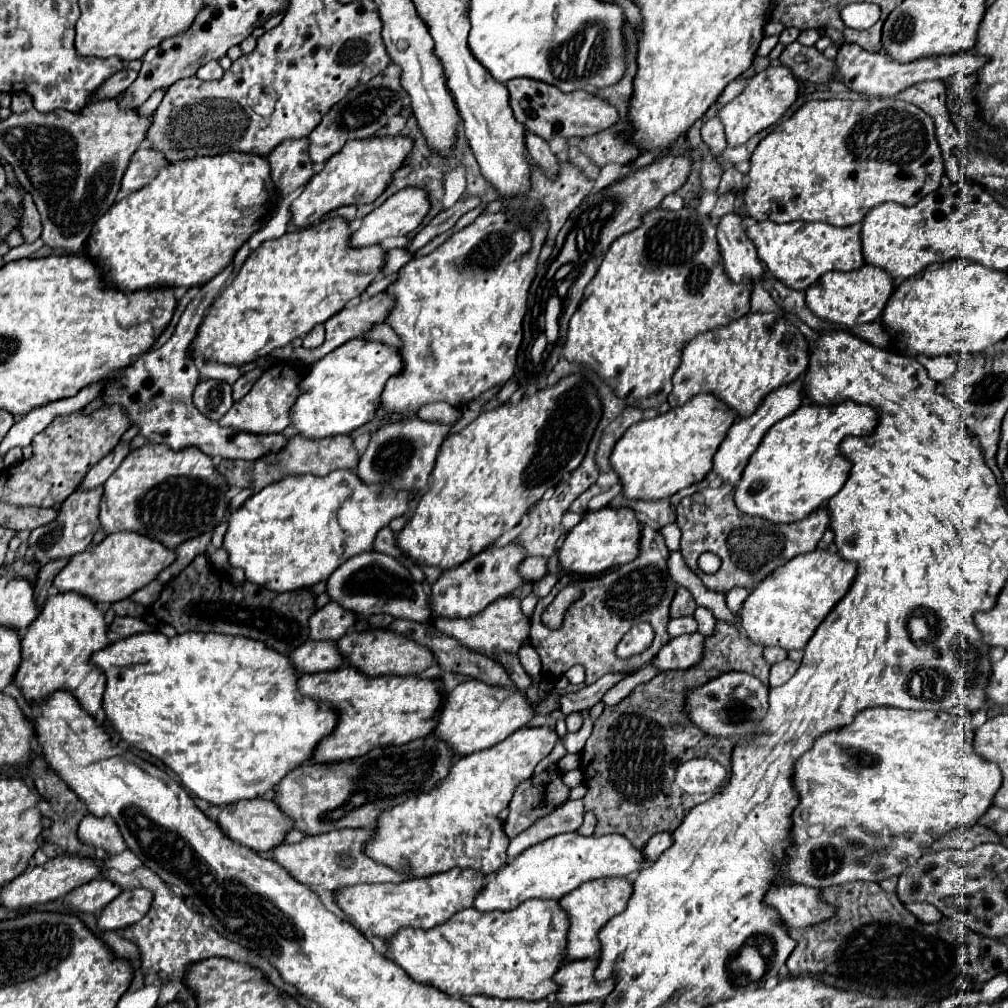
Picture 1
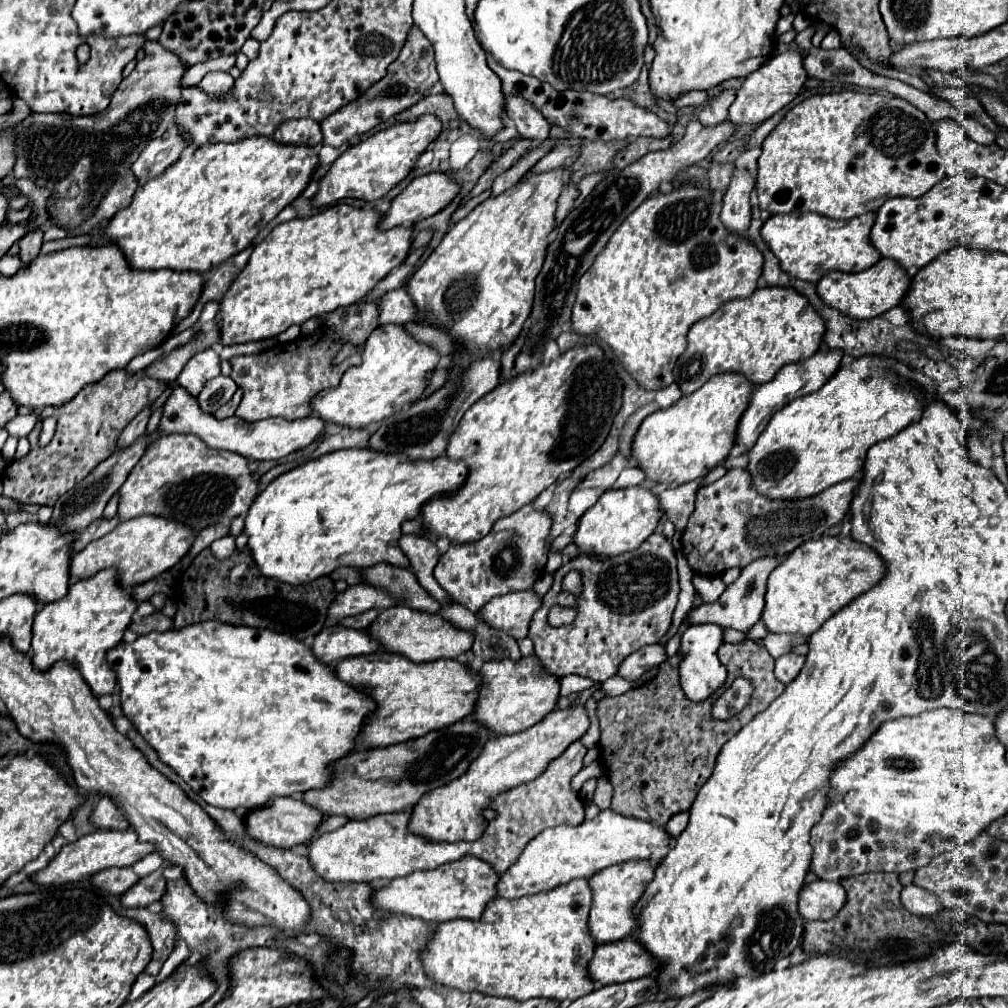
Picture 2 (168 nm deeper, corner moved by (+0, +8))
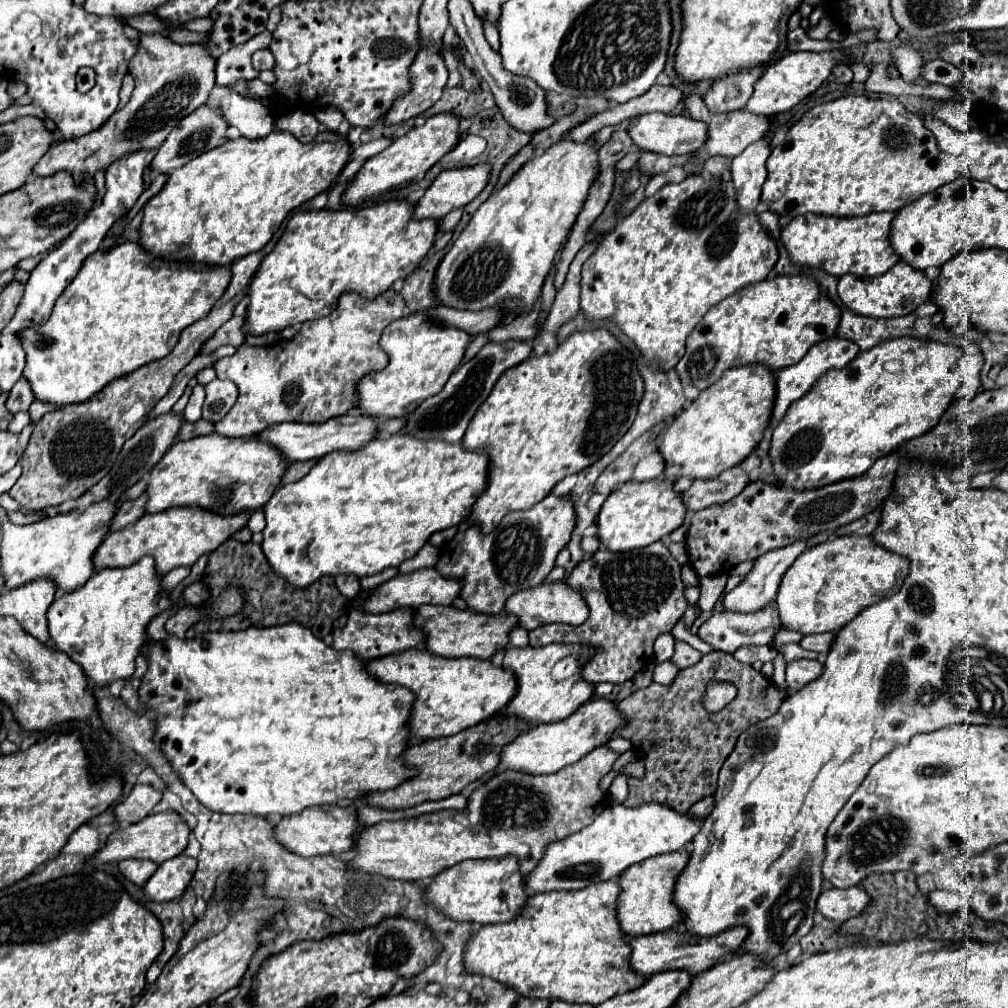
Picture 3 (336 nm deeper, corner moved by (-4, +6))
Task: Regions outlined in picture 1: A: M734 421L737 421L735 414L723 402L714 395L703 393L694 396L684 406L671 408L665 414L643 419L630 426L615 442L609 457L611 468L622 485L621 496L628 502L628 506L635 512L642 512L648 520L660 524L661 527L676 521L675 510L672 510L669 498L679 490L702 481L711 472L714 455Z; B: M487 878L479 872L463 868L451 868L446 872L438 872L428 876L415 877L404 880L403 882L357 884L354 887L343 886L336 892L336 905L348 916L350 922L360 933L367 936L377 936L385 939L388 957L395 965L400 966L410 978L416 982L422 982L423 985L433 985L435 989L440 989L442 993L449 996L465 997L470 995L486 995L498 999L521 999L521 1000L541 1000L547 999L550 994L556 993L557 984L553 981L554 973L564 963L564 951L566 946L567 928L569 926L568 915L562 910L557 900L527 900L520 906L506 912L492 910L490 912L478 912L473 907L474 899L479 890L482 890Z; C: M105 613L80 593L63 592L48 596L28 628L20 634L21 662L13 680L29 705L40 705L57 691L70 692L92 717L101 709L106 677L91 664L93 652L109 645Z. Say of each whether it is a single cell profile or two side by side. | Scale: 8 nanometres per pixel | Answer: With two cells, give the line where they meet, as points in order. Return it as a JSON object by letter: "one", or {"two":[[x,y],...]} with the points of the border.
{"A":{"two":[[668,499],[633,500],[628,502]]},"B":{"two":[[472,907],[456,911],[441,923],[431,927],[403,926],[385,939]]},"C":"one"}

